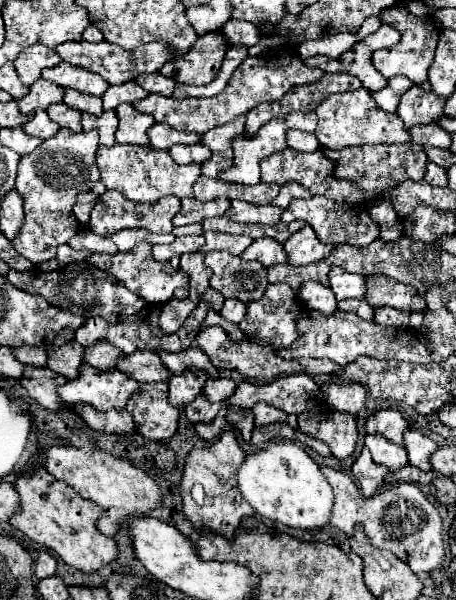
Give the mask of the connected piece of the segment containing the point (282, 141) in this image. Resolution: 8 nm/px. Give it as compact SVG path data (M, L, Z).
M291 112L291 114L283 114L281 118L273 118L269 122L265 122L257 134L239 134L233 138L231 146L233 146L233 166L225 168L219 172L219 178L225 182L243 182L243 184L255 184L259 182L259 162L279 150L287 148L287 130L305 130L305 132L313 132L317 128L317 116L315 112Z

